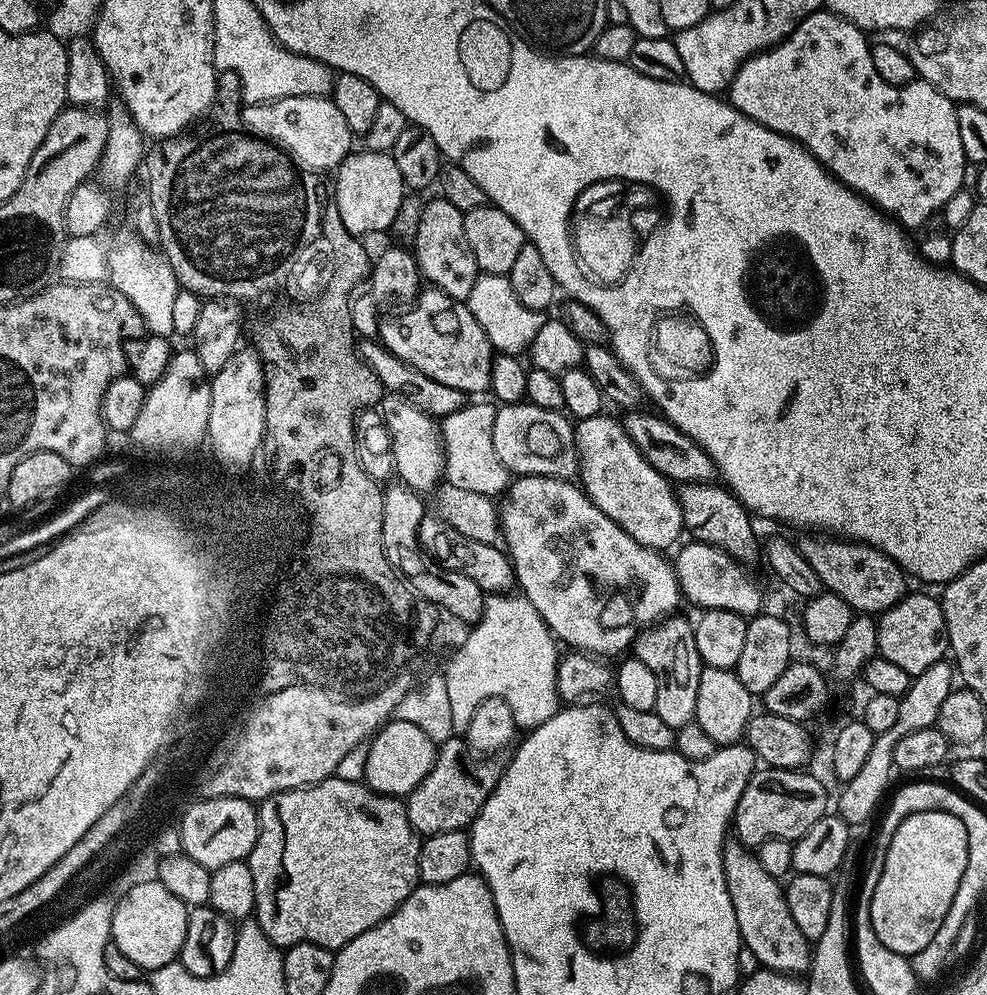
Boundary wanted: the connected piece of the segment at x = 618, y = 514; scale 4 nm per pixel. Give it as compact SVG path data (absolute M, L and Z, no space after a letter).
M606 414L577 419L574 424L574 452L575 455L576 452L580 455L578 480L583 492L592 499L594 506L598 506L598 510L602 510L602 514L606 514L606 518L622 526L622 530L626 530L630 538L634 538L647 548L665 550L664 548L670 547L679 538L680 532L685 531L680 501L674 488L671 488L673 485L669 477L663 471L660 473L648 461L651 459L640 451L636 441L628 435L627 427L621 421L619 424L614 417Z

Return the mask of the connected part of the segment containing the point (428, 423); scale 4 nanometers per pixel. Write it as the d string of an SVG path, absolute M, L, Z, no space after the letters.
M388 394L378 405L384 418L384 425L392 435L390 459L396 463L405 485L413 490L432 488L439 480L445 479L445 449L441 425L437 417L425 412L406 399L405 396Z

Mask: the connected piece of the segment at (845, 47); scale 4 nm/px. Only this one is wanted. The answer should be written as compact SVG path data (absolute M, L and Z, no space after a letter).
M831 10L811 12L792 31L788 39L780 41L779 44L763 52L757 52L755 55L749 56L740 65L730 83L730 93L732 92L730 102L742 114L749 116L751 120L757 120L762 126L766 126L775 132L780 132L782 135L796 141L796 143L804 145L844 187L851 188L853 192L859 194L864 200L871 202L881 213L891 217L897 225L903 226L905 229L916 228L919 224L926 223L947 200L954 199L956 191L964 184L966 161L962 150L962 138L958 135L956 104L950 97L943 96L934 85L927 84L925 80L919 78L911 80L909 84L903 84L900 88L885 82L878 74L878 70L874 70L870 40L867 40L864 36L867 35L862 29L845 16L838 16Z

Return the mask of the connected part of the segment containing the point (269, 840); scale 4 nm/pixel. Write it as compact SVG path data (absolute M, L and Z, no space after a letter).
M329 778L321 784L313 784L310 788L291 788L288 792L275 792L263 801L258 808L258 823L260 829L256 835L256 844L252 847L252 853L248 855L247 865L252 871L254 878L254 894L256 895L256 907L254 909L254 919L260 924L262 930L269 939L273 940L275 945L281 950L287 950L293 944L317 944L329 950L339 950L358 934L378 926L387 916L399 908L417 887L420 880L420 867L418 858L420 857L421 837L412 828L412 823L408 817L407 811L400 810L396 812L395 803L390 802L389 797L382 796L378 792L372 791L371 788L363 783L355 784L352 780L336 780Z

